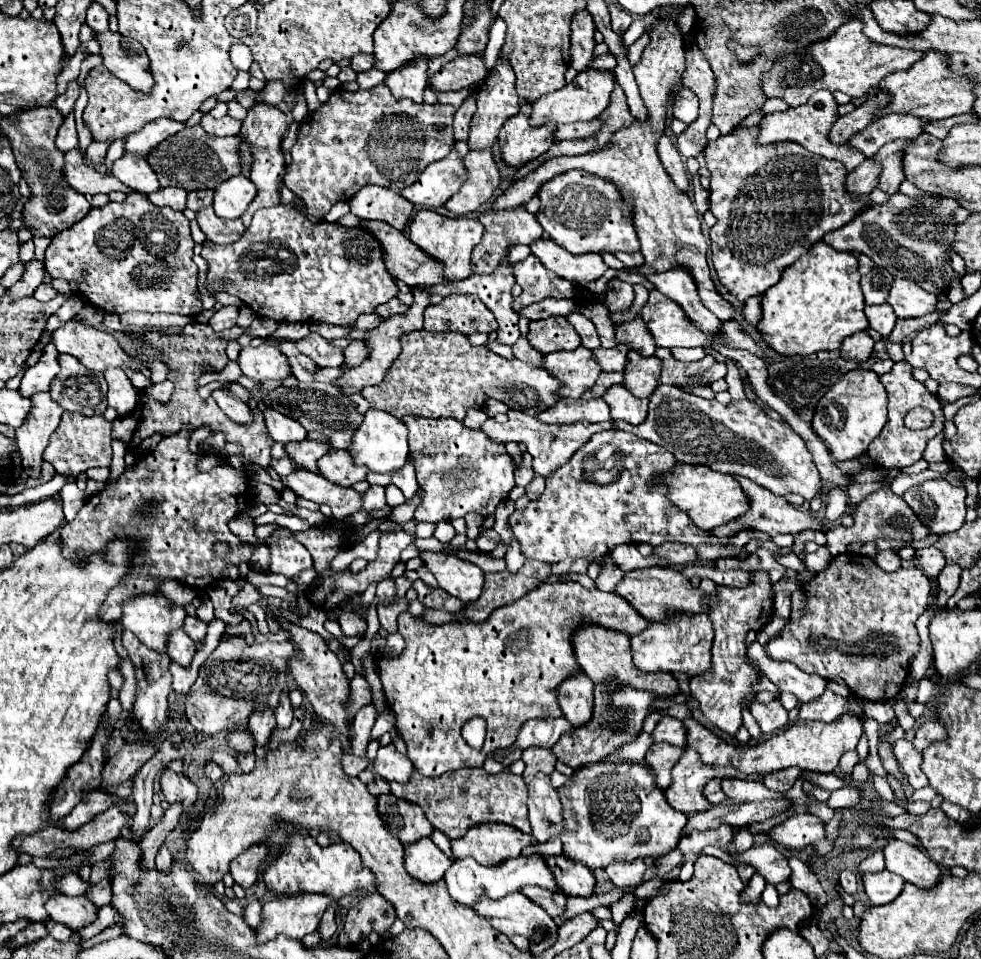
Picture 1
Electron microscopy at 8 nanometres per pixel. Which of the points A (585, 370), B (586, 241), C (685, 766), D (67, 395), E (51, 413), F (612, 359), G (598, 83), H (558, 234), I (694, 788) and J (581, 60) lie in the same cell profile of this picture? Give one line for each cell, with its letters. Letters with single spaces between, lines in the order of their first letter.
A
B H
C I
D
E
F
G
J

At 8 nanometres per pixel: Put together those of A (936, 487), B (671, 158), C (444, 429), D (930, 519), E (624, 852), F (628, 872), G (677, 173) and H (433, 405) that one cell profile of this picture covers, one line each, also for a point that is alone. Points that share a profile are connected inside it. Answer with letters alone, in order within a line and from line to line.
A D
B G
C
E
F
H

